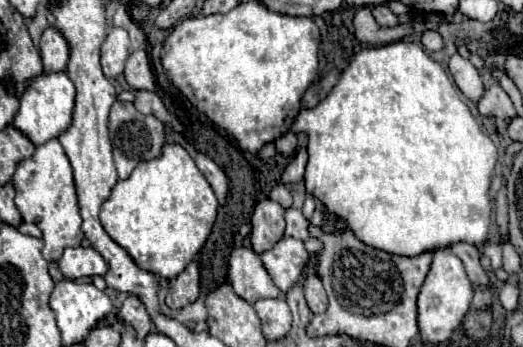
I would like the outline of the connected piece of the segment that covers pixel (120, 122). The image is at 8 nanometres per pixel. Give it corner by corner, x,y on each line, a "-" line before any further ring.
115,102
109,116
109,134
113,144
113,162
121,180
127,180
135,166
143,160
153,160
163,154
165,144
165,124
155,116
145,116
135,110
131,102

